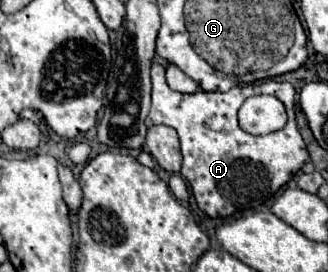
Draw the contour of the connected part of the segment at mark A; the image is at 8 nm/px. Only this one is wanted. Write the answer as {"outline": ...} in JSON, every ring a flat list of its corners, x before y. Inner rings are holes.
{"outline":[[155,63,151,69,153,79,153,105,147,115,145,125,153,127,155,123,163,123,173,127,181,139,183,167,181,177,191,185,197,207,213,217,227,219,231,215,247,215,259,211,259,205,273,201,277,191,287,185,309,159,303,137,295,125,295,89,291,83,267,79,251,85,233,87,225,93,215,91,197,91,197,93,175,93,165,83,163,65],[251,95,275,95,283,101,289,121,287,125,269,135,249,135,237,123,237,111,241,103]]}

